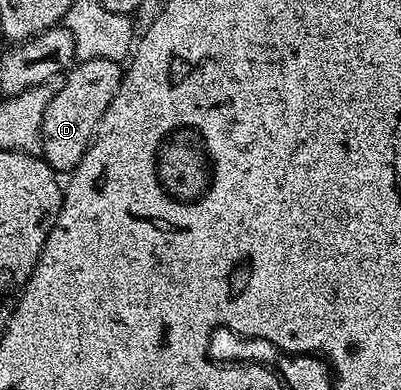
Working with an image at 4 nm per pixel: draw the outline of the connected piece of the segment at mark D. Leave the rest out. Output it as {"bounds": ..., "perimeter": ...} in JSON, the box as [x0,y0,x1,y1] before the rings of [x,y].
{"bounds":[39,57,124,174],"perimeter":[[[96,57],[90,61],[79,61],[68,69],[61,79],[58,94],[50,98],[50,106],[46,106],[46,114],[42,114],[42,142],[39,155],[58,174],[71,173],[73,168],[82,162],[86,150],[92,144],[96,127],[100,125],[102,114],[114,102],[118,94],[118,86],[124,81],[124,68],[121,62],[108,61]]]}

